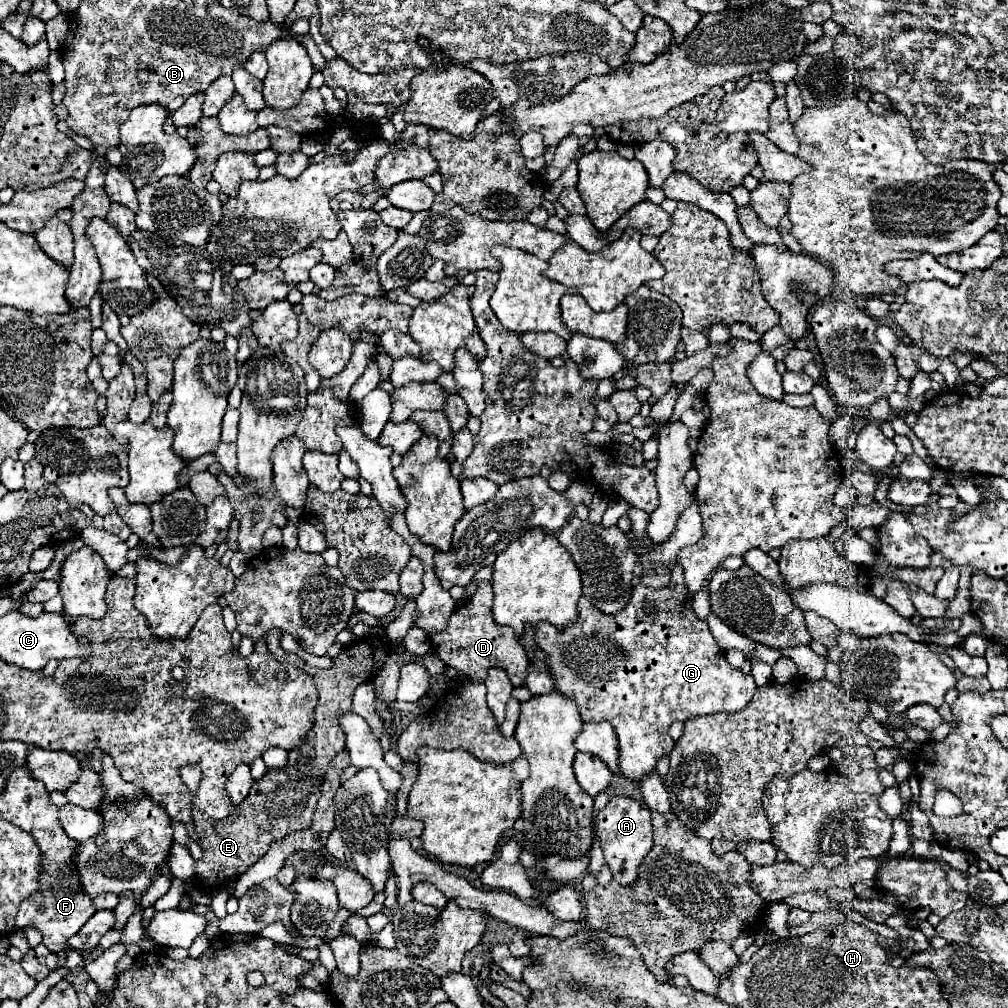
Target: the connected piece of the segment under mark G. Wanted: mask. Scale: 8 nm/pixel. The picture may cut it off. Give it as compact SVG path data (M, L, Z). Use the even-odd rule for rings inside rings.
M690 504L684 514L680 516L680 522L676 524L674 534L660 546L644 552L640 556L640 564L646 566L666 566L670 572L670 582L664 588L648 588L642 584L642 578L638 580L638 584L634 584L632 590L632 598L628 602L628 608L624 608L618 614L604 614L598 608L594 608L594 604L582 596L578 602L578 620L570 624L572 632L576 632L576 640L580 640L580 636L596 636L596 640L600 640L600 644L604 644L604 648L612 648L612 652L616 652L616 656L620 656L620 664L616 664L616 668L612 668L612 676L604 676L604 680L580 680L580 676L576 676L576 672L572 672L572 660L568 660L568 656L564 656L564 640L560 640L560 632L558 628L554 628L548 622L542 622L536 626L536 642L540 646L540 650L546 654L548 658L548 668L550 674L558 686L558 690L566 696L572 698L578 706L578 712L582 716L582 720L608 720L616 732L618 738L618 766L620 766L620 774L632 782L640 782L642 776L648 776L656 770L656 764L662 756L668 756L674 740L670 738L668 730L674 722L684 722L688 718L694 716L704 716L704 714L714 714L714 712L724 712L724 714L732 714L738 712L742 708L748 706L748 702L752 700L754 692L756 692L756 684L752 674L744 674L742 670L734 670L728 662L724 652L720 650L720 646L714 642L710 628L706 622L698 620L694 610L692 610L692 596L684 586L684 576L682 576L682 568L678 566L676 558L678 552L684 546L696 544L700 538L704 536L704 528L702 528L702 518L700 518L700 510L698 504Z

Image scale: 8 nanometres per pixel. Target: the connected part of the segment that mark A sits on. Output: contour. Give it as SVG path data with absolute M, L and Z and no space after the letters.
M614 796L610 802L596 814L594 818L594 830L600 840L606 866L612 870L614 880L618 884L632 884L638 876L638 866L644 860L644 856L652 848L652 822L650 822L650 810L640 804L634 798L628 796Z

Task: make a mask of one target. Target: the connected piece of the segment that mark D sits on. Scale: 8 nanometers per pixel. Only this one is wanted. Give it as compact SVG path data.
M490 580L478 582L476 594L460 608L452 612L444 630L428 634L432 642L432 650L440 656L440 660L454 668L458 674L464 674L472 680L482 682L488 674L488 668L502 668L512 686L524 686L528 672L528 654L522 644L516 640L516 634L508 626L500 626L492 618L492 584Z

